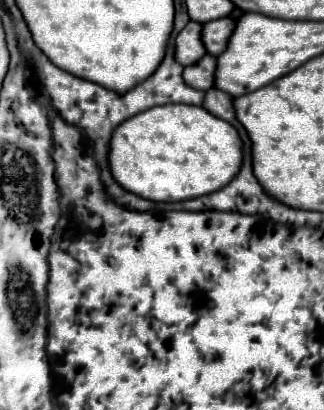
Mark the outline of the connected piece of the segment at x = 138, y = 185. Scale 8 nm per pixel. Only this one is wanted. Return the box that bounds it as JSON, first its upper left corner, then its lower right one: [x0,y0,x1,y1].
[112,105,242,201]

